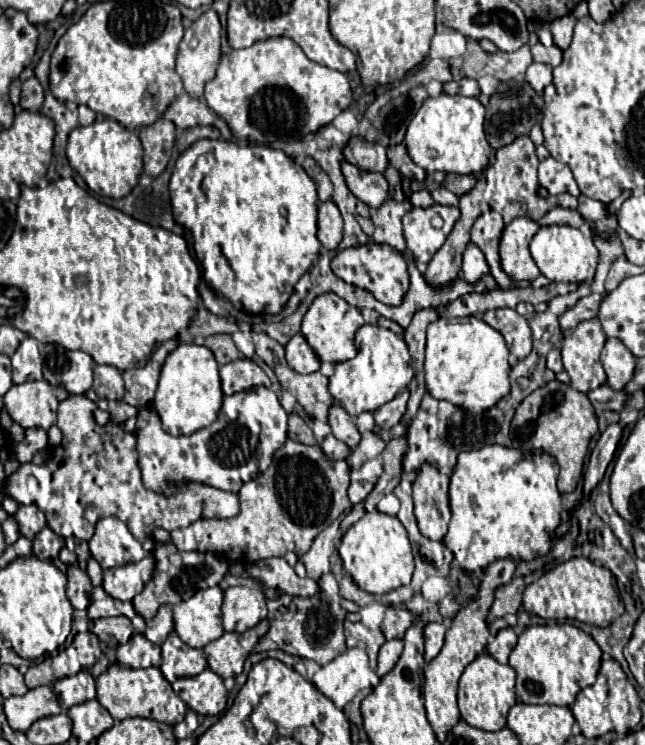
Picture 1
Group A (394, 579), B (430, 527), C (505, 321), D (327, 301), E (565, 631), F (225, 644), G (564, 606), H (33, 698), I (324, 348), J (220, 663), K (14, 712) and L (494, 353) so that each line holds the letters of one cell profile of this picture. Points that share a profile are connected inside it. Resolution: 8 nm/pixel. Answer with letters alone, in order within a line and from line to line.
A
B
C
D I
E
F J
G
H K
L

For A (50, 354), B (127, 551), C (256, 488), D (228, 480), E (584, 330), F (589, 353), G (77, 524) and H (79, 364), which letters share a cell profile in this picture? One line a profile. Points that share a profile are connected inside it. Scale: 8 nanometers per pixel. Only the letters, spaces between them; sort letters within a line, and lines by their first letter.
A H
B
C
D
E F
G

